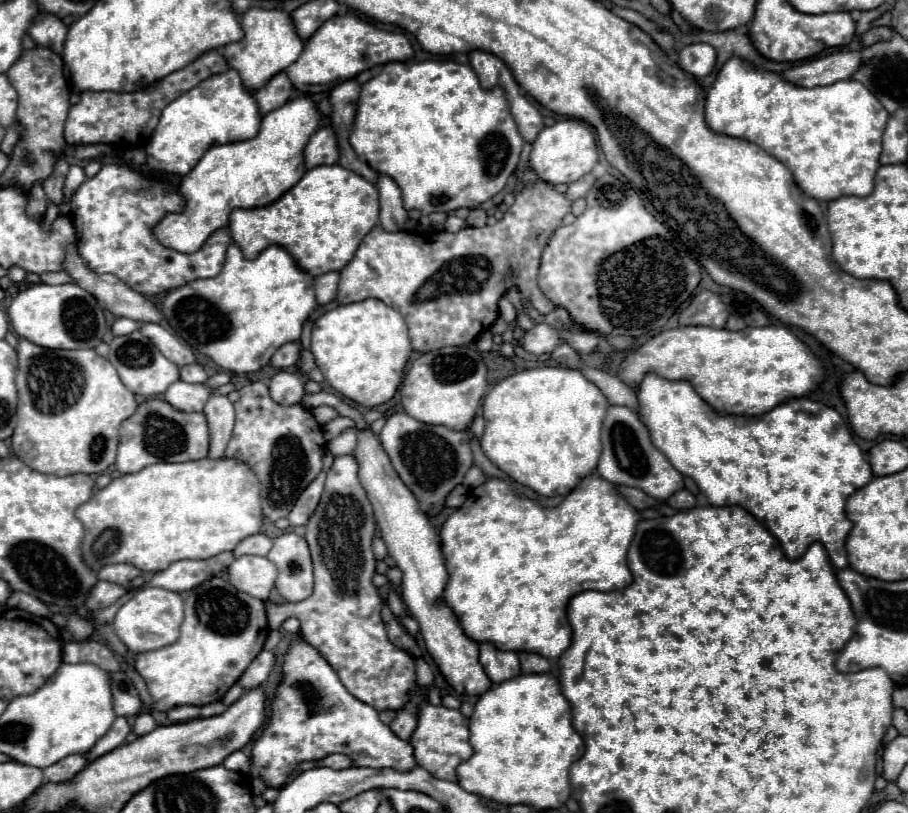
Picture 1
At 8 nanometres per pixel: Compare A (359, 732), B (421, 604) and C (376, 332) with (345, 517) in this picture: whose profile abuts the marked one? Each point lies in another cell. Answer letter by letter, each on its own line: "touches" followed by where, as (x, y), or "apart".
A: touches (337, 675)
B: touches (365, 493)
C: apart

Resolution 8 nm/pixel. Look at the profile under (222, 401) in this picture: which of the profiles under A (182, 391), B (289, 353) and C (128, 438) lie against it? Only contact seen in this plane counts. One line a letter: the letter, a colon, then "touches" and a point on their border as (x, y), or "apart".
A: touches (206, 402)
B: apart
C: touches (208, 432)

